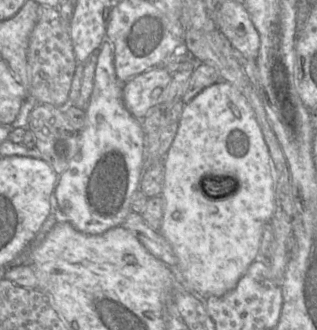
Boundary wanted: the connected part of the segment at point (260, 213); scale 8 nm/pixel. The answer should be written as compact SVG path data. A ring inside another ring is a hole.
M218 81L204 88L190 102L184 105L176 136L164 158L164 185L161 196L164 201L163 220L160 233L170 243L177 259L178 267L183 275L182 285L203 297L223 296L234 289L239 279L244 275L249 265L256 260L259 253L262 232L275 210L275 195L273 191L273 174L268 147L261 129L255 118L254 111L247 99L232 84ZM179 212L181 219L174 220L173 213Z

